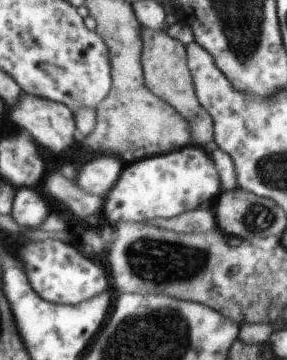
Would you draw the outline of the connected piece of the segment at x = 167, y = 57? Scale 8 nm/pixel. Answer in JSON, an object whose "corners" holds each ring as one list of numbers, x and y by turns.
{"corners":[[141,28,142,69,145,87,157,98,171,105,186,121,192,145,203,147,213,140,213,122,209,113,200,104,193,88,193,81,187,66,187,49,181,40,170,37,162,30]]}

